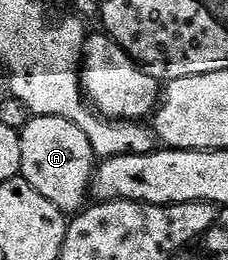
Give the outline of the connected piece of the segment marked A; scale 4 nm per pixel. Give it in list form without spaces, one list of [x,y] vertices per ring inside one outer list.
[[[31,115],[21,128],[21,177],[57,205],[65,213],[78,213],[83,210],[91,190],[91,174],[95,172],[97,156],[89,137],[73,121],[64,115]]]

